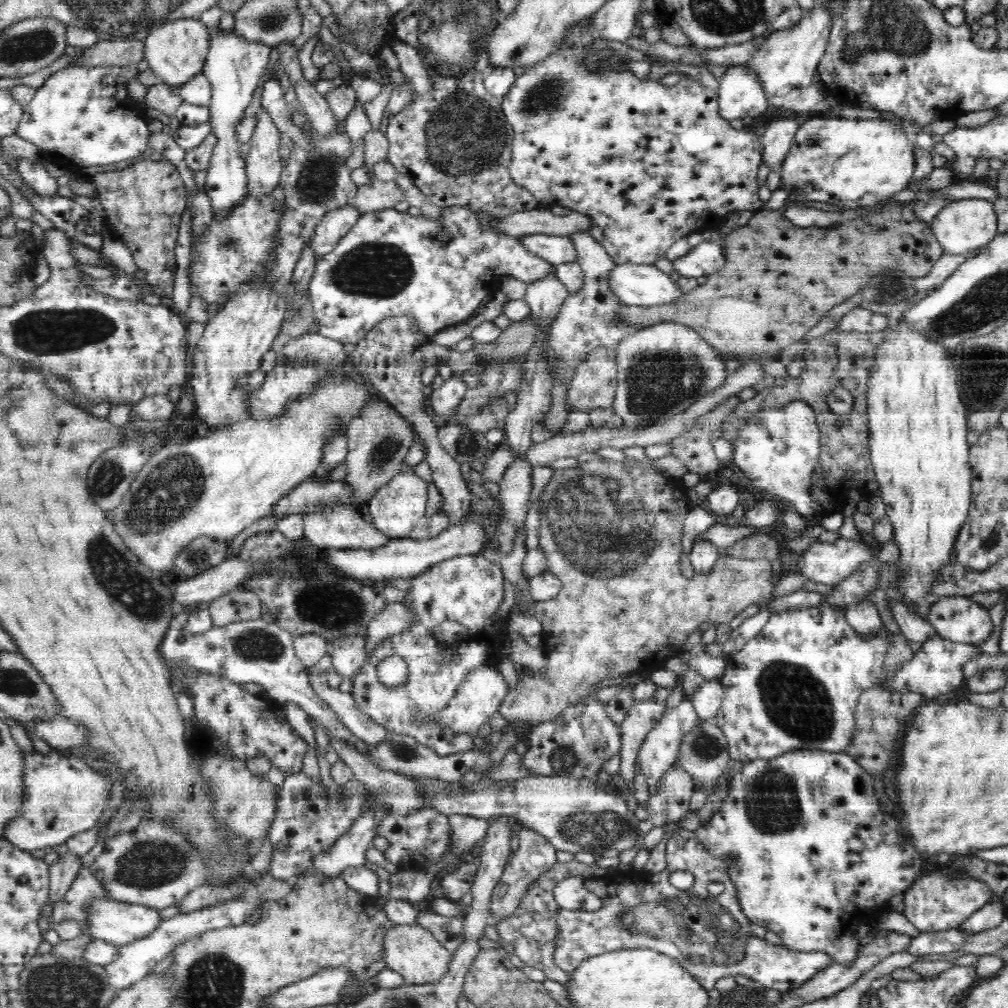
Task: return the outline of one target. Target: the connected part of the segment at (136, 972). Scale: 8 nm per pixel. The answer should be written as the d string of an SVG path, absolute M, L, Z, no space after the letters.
M256 893L247 900L236 901L234 905L208 906L188 914L178 914L174 918L164 920L156 930L145 935L135 942L118 946L118 954L113 962L103 967L105 982L115 992L122 992L130 988L136 981L142 980L166 956L172 953L181 943L187 942L193 935L202 934L204 931L219 930L221 927L239 926L256 912L259 907L260 896Z

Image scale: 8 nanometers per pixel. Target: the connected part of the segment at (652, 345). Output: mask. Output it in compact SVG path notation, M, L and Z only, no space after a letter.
M662 321L633 331L617 343L615 351L619 371L615 411L630 429L650 427L686 413L730 378L719 351L683 323Z

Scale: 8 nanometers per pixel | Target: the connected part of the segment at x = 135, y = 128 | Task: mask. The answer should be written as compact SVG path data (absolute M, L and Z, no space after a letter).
M70 65L52 74L34 98L23 105L23 115L16 134L34 143L42 154L57 157L62 164L106 166L136 158L149 146L146 109L128 94L128 84L139 72L134 65L126 67L82 68Z

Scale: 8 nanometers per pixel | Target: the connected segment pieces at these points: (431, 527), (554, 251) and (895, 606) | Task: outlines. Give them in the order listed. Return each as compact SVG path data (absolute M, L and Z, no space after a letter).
M433 482L428 483L428 496L425 515L410 531L410 539L430 540L430 538L436 538L440 531L449 525L447 514L443 511L443 498Z
M535 234L517 238L532 254L543 258L554 266L577 260L577 250L570 236Z
M892 599L889 602L889 607L894 620L900 626L901 634L909 640L923 643L937 636L930 621L910 614L904 603Z

